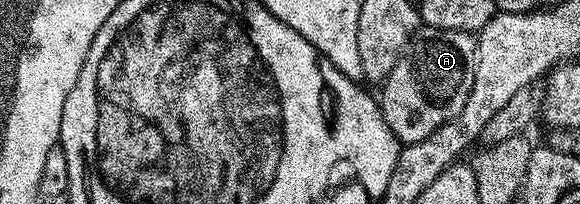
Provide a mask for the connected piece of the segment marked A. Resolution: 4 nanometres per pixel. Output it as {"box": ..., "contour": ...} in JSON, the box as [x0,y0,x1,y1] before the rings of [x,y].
{"box":[377,26,476,144],"contour":[[[423,26],[412,34],[407,47],[381,84],[377,101],[385,124],[406,144],[425,140],[441,124],[453,120],[473,88],[476,35],[466,30],[442,30]]]}

